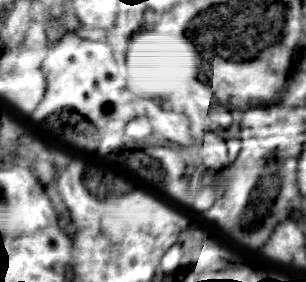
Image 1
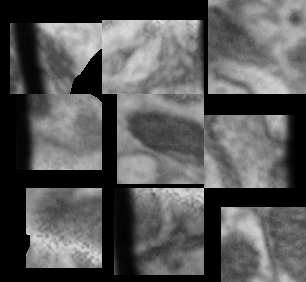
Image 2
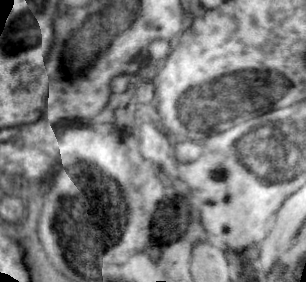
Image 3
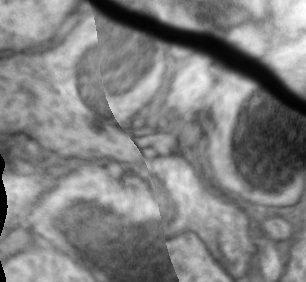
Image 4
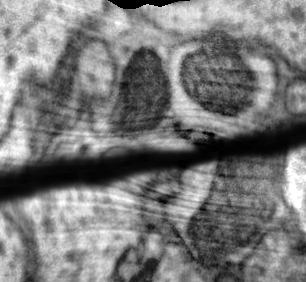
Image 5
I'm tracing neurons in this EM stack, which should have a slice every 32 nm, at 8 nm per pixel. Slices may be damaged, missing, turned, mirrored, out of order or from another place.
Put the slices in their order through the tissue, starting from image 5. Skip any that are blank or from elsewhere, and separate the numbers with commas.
5, 2, 4, 3, 1

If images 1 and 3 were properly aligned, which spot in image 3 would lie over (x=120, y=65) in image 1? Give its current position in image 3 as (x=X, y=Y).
(x=196, y=211)

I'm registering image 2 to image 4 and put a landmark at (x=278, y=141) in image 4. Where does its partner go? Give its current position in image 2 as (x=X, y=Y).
(x=81, y=235)

